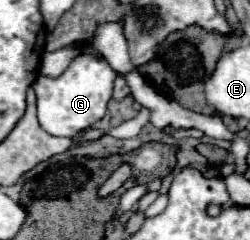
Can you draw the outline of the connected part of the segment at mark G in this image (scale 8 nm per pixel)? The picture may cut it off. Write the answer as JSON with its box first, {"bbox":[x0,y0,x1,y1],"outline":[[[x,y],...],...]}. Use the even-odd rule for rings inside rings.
{"bbox":[32,55,118,137],"outline":[[[78,55],[60,77],[40,75],[32,85],[38,97],[38,121],[54,137],[76,137],[92,123],[106,115],[106,105],[112,97],[112,85],[118,73],[108,65],[104,57]]]}

